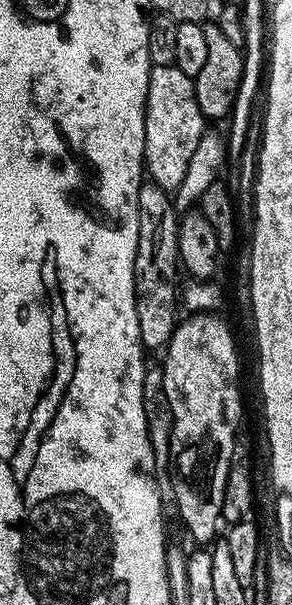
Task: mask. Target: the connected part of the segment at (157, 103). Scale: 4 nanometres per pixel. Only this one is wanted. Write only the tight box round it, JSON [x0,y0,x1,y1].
[145,64,207,190]

